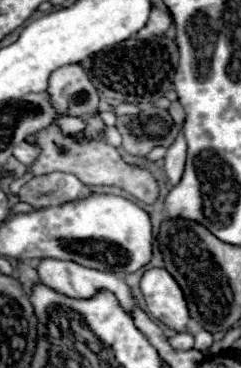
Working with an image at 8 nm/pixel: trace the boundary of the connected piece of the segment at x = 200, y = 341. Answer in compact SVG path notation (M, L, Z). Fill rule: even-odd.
M201 329L199 333L195 333L195 349L197 349L197 351L205 351L205 349L209 349L211 345L213 345L213 335L211 335L209 331Z

